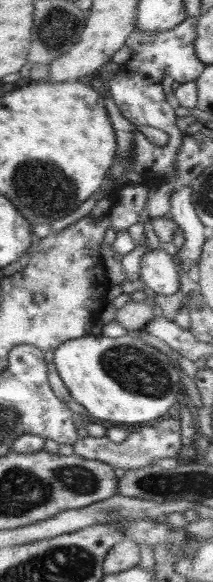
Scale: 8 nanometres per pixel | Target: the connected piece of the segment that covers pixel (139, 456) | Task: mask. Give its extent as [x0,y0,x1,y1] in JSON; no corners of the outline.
[73,415,182,471]

